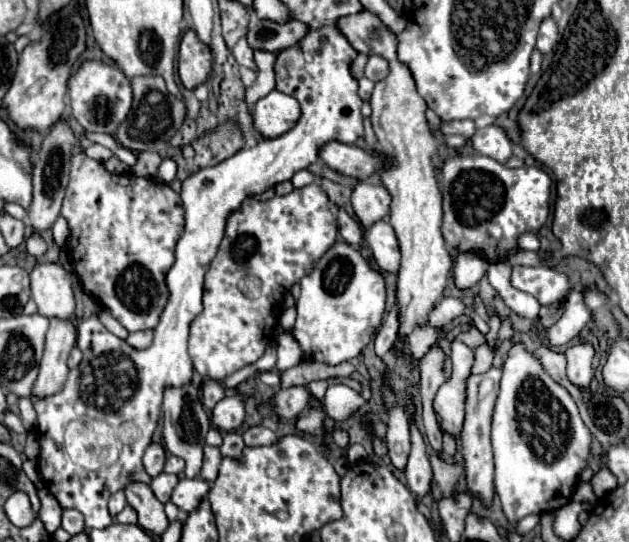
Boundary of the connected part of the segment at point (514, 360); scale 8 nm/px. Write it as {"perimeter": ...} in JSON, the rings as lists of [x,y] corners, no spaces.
{"perimeter":[[[515,341],[503,365],[491,429],[495,491],[511,525],[531,513],[557,511],[571,501],[579,473],[587,469],[591,439],[591,431],[585,427],[567,389],[543,371],[539,359],[529,353],[523,341]]]}

